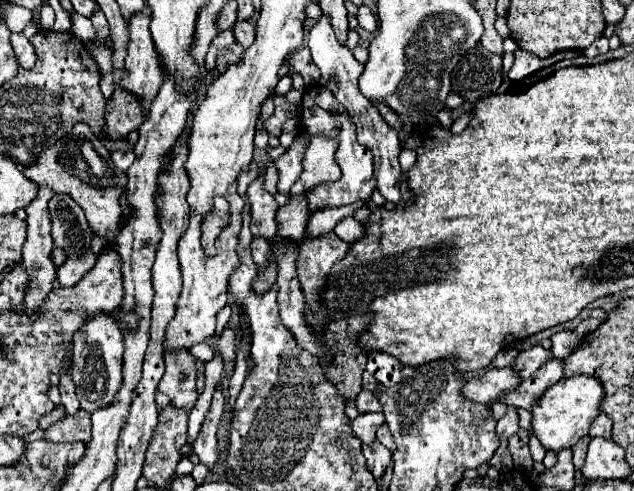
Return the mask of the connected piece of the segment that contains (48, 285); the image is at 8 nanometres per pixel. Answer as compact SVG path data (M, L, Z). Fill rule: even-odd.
M39 186L37 198L25 208L27 210L27 240L23 244L23 266L31 276L31 284L27 288L25 296L25 308L31 316L35 316L35 308L39 306L41 300L47 298L47 294L53 288L53 282L57 280L57 268L51 262L51 248L53 248L53 238L51 238L51 220L49 220L49 200L53 196L53 190L49 186Z

